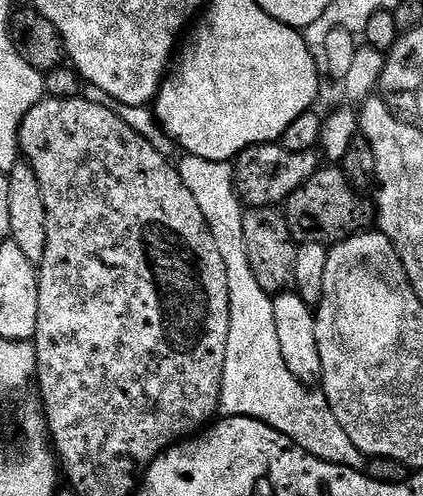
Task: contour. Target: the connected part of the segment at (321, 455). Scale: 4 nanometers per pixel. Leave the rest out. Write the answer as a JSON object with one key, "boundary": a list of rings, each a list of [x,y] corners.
{"boundary":[[[188,155],[182,156],[182,161],[179,161],[179,172],[181,174],[181,178],[183,179],[183,183],[187,187],[187,191],[191,191],[191,195],[195,195],[195,203],[199,203],[199,211],[203,211],[203,219],[207,219],[207,227],[211,227],[211,235],[215,235],[215,244],[219,246],[219,255],[223,255],[223,267],[227,267],[227,291],[229,292],[229,330],[227,331],[227,345],[225,347],[225,358],[223,359],[223,373],[221,375],[221,403],[219,406],[220,412],[224,414],[226,417],[254,417],[256,421],[262,421],[263,423],[267,423],[272,429],[278,429],[280,433],[283,435],[287,435],[290,439],[292,439],[297,446],[301,449],[306,449],[311,455],[315,455],[319,459],[323,459],[327,463],[335,463],[336,465],[342,465],[343,467],[347,467],[348,469],[360,470],[362,466],[366,464],[367,458],[365,454],[359,451],[359,447],[355,447],[355,443],[351,443],[351,439],[347,435],[347,431],[343,431],[343,427],[339,423],[339,419],[335,419],[335,415],[331,411],[331,407],[327,403],[327,399],[325,398],[324,392],[318,391],[316,388],[310,387],[306,382],[300,381],[300,379],[296,378],[295,375],[291,373],[287,369],[287,365],[284,362],[283,354],[279,347],[279,338],[278,332],[275,329],[275,311],[273,310],[273,300],[274,298],[267,292],[263,287],[259,287],[259,279],[255,279],[255,271],[251,271],[251,259],[247,259],[247,243],[243,243],[243,215],[245,214],[245,209],[243,208],[243,201],[237,195],[237,187],[235,184],[235,169],[230,162],[227,161],[216,161],[215,159],[203,159],[202,157],[190,157]]]}

